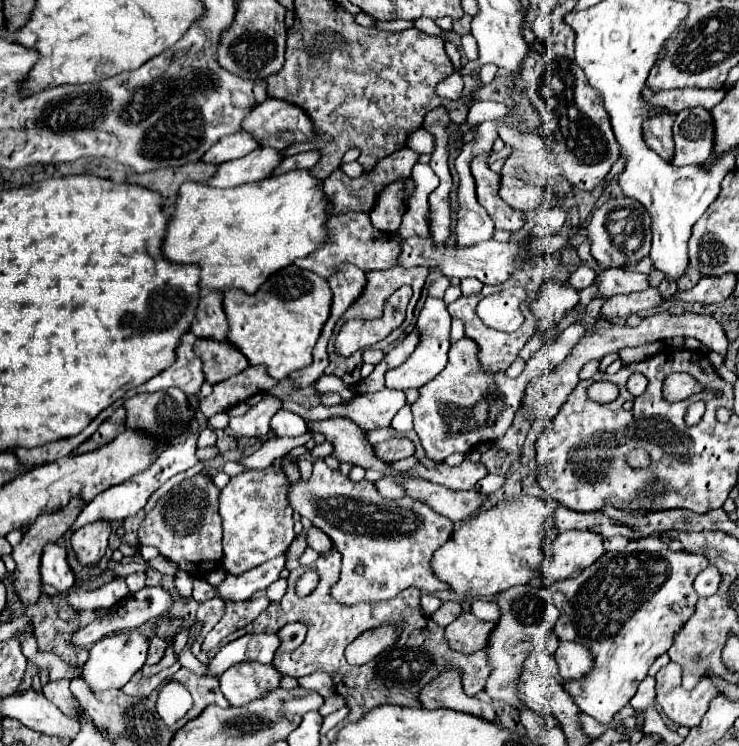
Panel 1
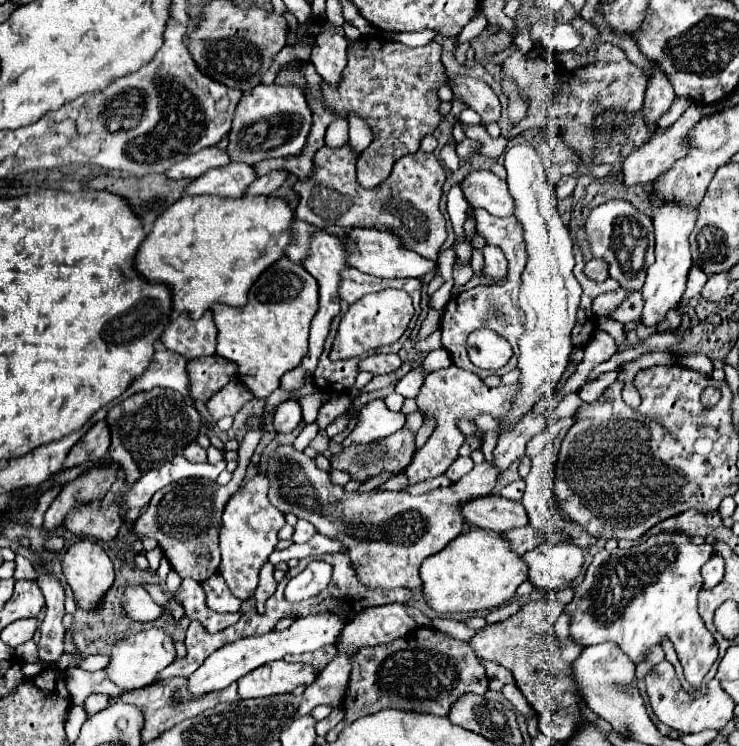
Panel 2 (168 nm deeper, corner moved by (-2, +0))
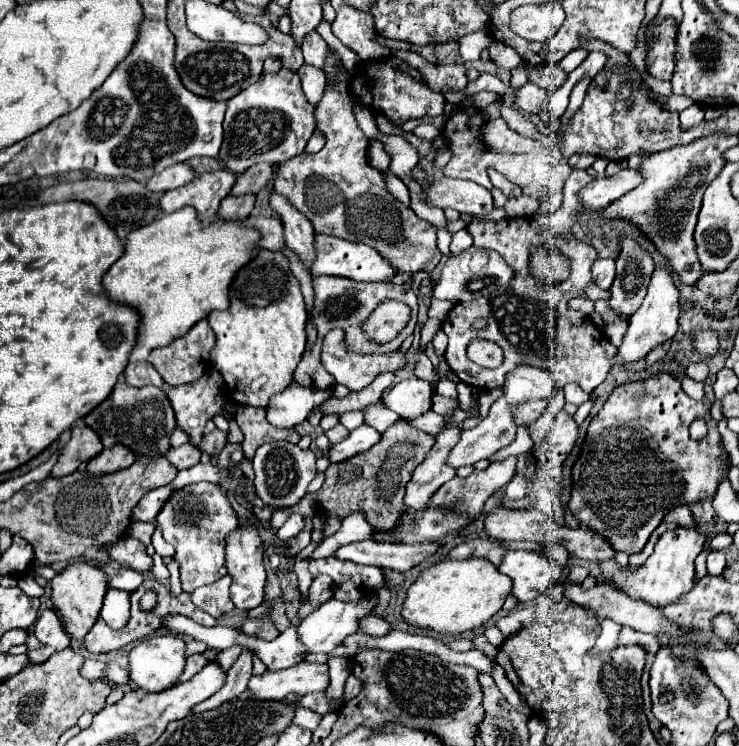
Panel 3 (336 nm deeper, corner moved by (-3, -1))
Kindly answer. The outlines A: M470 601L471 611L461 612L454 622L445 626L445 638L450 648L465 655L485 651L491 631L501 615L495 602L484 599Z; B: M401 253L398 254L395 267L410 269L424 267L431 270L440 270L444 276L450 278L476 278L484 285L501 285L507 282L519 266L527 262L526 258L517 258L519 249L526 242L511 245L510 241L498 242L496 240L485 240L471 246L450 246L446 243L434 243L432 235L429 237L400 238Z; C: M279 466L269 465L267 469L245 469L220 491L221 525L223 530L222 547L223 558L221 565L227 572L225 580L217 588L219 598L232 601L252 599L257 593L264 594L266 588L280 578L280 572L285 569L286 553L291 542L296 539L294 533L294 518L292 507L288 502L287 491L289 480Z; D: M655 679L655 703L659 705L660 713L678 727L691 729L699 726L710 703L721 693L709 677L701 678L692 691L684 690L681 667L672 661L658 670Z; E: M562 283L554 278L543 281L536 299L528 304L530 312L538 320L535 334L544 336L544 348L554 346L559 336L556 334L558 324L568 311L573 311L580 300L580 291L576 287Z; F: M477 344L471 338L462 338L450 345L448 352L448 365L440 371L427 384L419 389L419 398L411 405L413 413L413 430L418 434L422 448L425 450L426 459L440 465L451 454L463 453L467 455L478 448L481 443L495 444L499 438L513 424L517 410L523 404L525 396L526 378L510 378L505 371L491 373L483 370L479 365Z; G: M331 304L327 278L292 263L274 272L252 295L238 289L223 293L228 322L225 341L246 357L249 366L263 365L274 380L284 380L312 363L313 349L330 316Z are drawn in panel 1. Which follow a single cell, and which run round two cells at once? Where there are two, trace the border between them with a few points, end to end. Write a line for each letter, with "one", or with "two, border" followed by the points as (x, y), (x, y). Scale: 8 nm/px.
A: two, border (471, 610), (480, 620), (495, 622)
B: one
C: two, border (285, 555), (281, 554), (272, 557), (239, 575), (227, 574)
D: one
E: one
F: one
G: one

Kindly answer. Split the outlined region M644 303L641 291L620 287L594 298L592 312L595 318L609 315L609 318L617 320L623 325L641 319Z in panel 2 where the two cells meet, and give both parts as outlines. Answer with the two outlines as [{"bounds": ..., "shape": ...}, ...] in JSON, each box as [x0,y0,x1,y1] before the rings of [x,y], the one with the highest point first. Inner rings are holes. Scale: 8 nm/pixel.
[{"bounds":[592,288,633,318],"shape":[[[617,288],[614,291],[608,291],[603,294],[598,295],[592,301],[592,312],[595,318],[600,316],[609,315],[612,313],[617,306],[620,306],[620,303],[632,295],[633,290],[626,288]]]},{"bounds":[609,291,644,325],"shape":[[[633,291],[632,295],[625,298],[620,306],[609,313],[609,318],[621,322],[622,325],[628,324],[628,322],[637,322],[641,319],[644,303],[641,291]]]}]

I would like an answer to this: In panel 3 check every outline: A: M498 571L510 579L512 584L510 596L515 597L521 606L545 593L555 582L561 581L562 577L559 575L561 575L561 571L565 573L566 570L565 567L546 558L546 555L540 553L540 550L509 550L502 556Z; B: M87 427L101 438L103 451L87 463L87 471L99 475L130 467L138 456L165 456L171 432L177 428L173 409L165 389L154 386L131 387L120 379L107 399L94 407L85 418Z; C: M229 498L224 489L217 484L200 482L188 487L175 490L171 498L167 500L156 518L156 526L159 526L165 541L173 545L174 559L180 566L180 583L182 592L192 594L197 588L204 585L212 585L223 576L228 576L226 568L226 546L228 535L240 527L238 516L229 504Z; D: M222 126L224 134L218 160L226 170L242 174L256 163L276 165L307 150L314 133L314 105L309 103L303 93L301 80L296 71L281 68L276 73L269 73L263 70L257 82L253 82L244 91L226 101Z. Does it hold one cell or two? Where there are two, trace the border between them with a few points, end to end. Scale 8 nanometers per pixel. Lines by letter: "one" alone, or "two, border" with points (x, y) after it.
A: one
B: two, border (104, 448), (110, 447), (114, 443), (119, 443), (131, 449), (137, 456)
C: one
D: one

